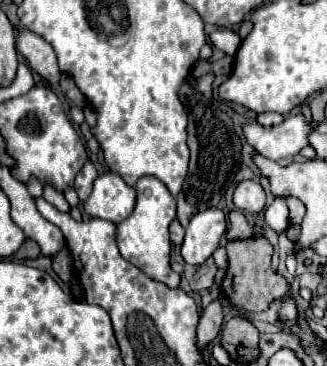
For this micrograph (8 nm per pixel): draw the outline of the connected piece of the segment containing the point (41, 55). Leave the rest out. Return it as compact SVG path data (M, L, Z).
M18 29L16 49L24 55L28 65L42 79L46 79L50 85L58 85L62 73L56 63L56 53L48 41L44 41L40 35L36 35L30 29Z

